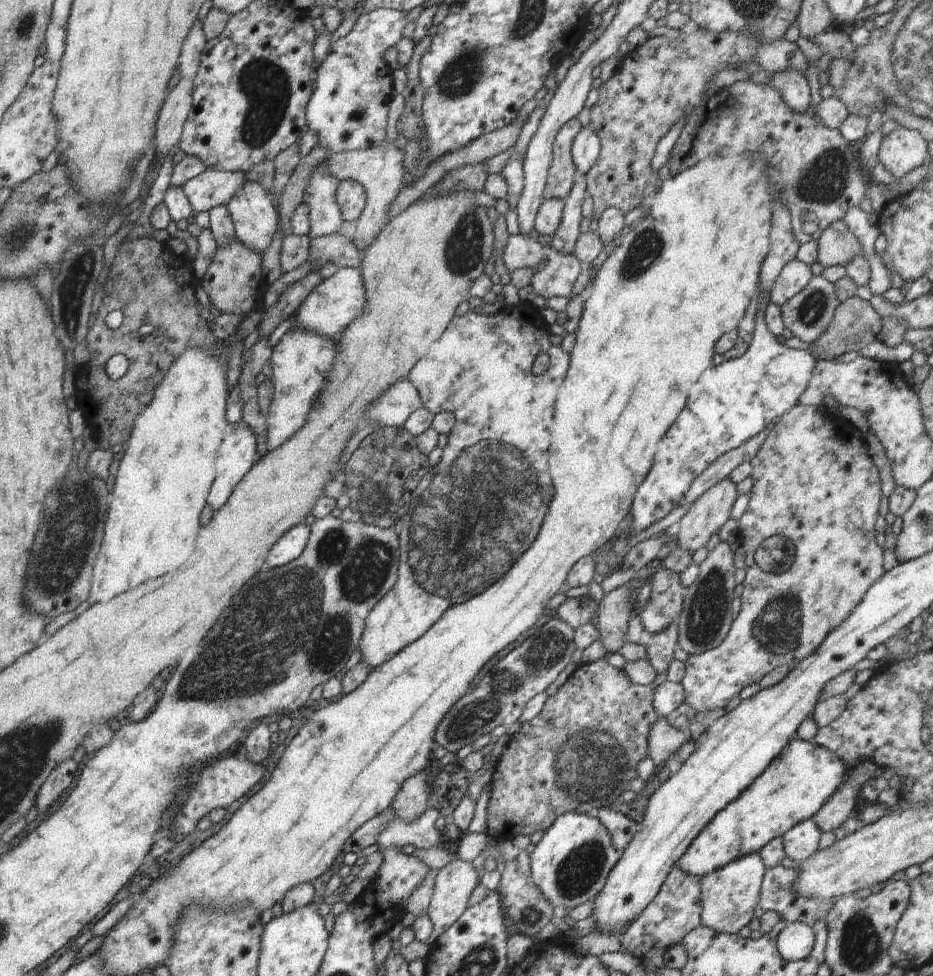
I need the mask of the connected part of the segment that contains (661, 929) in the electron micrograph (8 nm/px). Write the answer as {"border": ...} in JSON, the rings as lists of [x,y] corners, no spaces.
{"border":[[[675,865],[654,901],[644,908],[640,917],[632,923],[627,932],[618,936],[620,952],[636,955],[639,958],[654,948],[664,952],[668,947],[672,947],[674,942],[681,942],[686,934],[701,926],[701,913],[700,878],[682,872]]]}

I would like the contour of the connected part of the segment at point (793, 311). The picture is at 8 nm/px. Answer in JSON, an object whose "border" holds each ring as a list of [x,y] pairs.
{"border":[[[813,275],[802,292],[784,302],[782,322],[794,337],[810,345],[830,328],[839,304],[835,284]]]}

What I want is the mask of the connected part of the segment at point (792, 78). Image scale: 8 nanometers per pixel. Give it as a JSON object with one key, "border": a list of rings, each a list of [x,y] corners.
{"border":[[[786,70],[786,72],[776,72],[770,76],[768,83],[776,90],[785,106],[795,112],[806,112],[811,109],[811,90],[805,78],[805,74],[798,70]]]}

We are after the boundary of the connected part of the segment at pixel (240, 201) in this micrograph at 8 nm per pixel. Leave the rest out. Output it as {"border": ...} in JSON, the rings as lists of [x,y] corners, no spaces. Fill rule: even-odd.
{"border":[[[246,180],[226,204],[235,236],[243,246],[264,253],[278,232],[276,206],[271,195],[259,182]]]}

